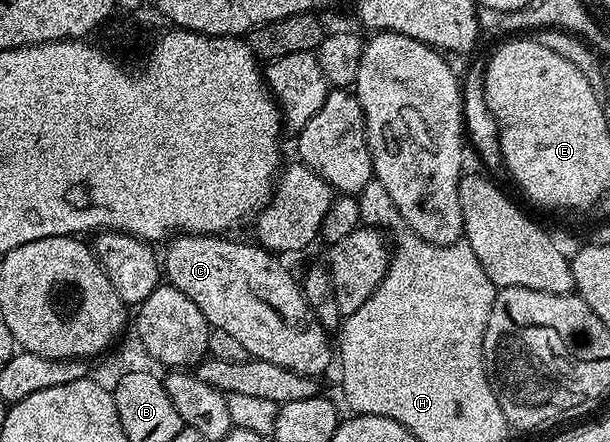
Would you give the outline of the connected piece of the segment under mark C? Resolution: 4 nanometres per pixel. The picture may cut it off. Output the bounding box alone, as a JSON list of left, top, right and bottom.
[160,233,332,377]

